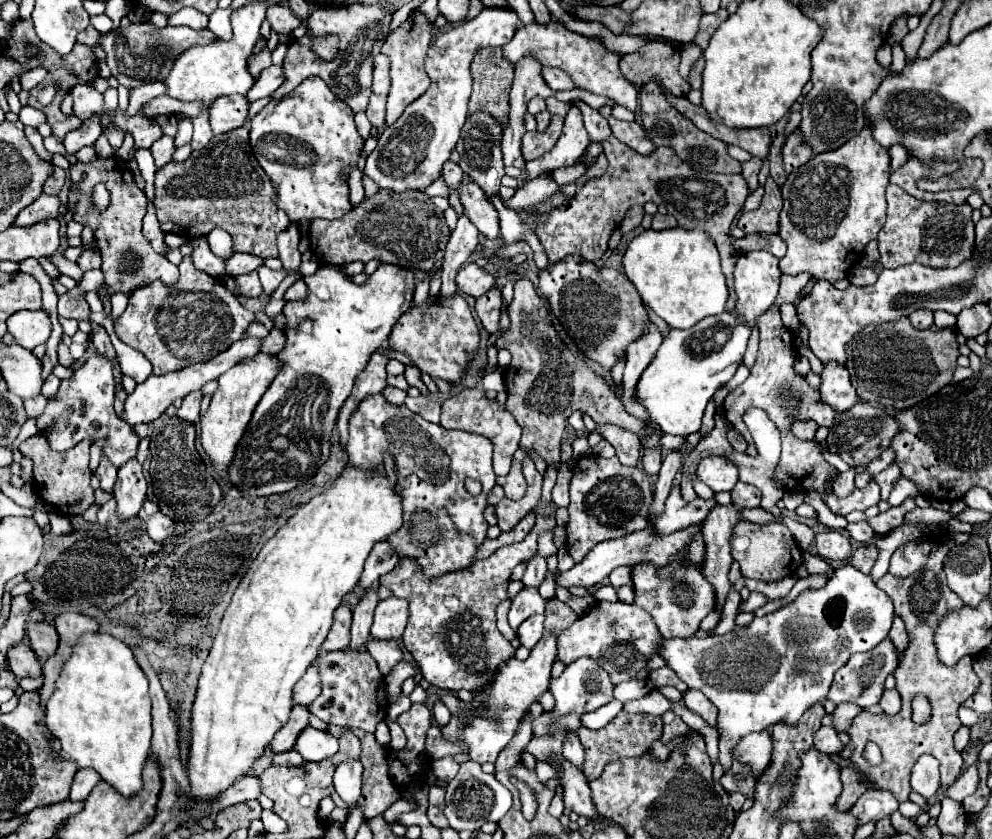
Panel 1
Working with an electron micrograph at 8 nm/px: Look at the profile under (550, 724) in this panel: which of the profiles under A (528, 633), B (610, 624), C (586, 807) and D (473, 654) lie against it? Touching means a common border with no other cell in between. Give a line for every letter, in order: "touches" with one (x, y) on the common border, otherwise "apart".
A: apart
B: touches (597, 665)
C: touches (553, 752)
D: apart

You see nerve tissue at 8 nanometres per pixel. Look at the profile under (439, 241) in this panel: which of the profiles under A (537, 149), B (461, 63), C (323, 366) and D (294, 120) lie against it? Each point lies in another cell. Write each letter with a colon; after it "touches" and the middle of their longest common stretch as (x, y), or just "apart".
A: apart
B: touches (402, 191)
C: touches (397, 265)
D: touches (331, 219)

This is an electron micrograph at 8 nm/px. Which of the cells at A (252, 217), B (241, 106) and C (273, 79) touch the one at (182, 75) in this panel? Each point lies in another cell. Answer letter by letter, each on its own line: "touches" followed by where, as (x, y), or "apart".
A: touches (205, 146)
B: touches (212, 103)
C: touches (251, 87)

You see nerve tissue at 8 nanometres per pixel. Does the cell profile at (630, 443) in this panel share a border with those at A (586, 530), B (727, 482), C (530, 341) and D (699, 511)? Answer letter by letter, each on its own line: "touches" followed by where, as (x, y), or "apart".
A: touches (624, 463)
B: apart
C: touches (619, 426)
D: apart

